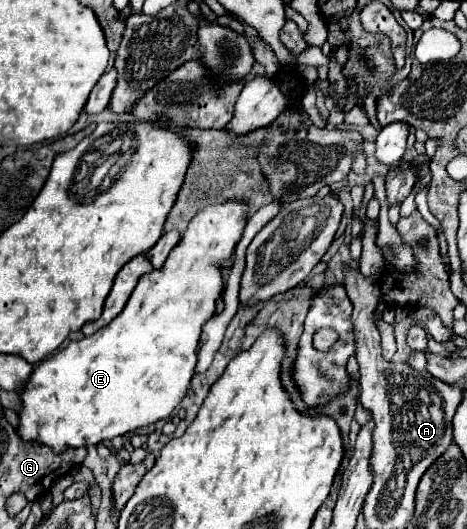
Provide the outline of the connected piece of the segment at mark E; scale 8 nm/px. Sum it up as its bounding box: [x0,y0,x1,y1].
[19,202,245,454]

